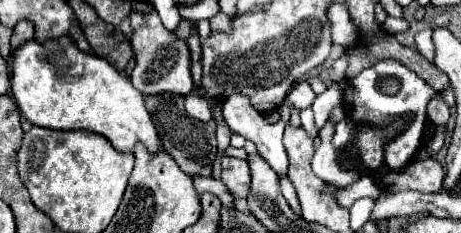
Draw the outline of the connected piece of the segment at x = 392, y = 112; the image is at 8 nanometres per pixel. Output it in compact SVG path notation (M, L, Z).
M387 59L369 69L363 69L361 75L357 75L345 85L343 107L351 119L355 119L357 123L369 123L373 127L389 125L395 119L407 119L405 129L399 135L395 135L389 143L385 143L385 163L389 169L399 171L411 161L411 157L421 145L421 135L427 121L427 103L431 101L431 97L435 97L435 89L431 89L413 71L407 71L401 63Z

